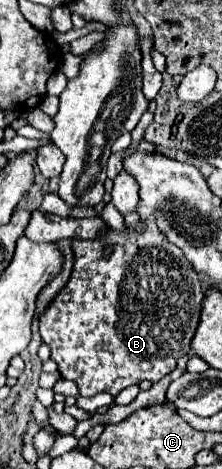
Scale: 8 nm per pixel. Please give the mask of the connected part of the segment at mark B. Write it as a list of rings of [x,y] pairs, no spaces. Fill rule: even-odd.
[[[151,220],[145,222],[143,234],[135,234],[133,228],[129,228],[129,234],[121,234],[117,230],[111,230],[111,234],[107,234],[107,238],[73,240],[73,252],[75,252],[75,268],[73,268],[69,284],[59,292],[59,296],[51,302],[51,306],[39,318],[41,338],[51,348],[51,360],[57,362],[61,376],[67,380],[73,380],[79,386],[81,396],[95,396],[97,392],[111,392],[113,396],[117,396],[123,388],[127,388],[131,384],[139,384],[143,380],[159,382],[165,374],[175,370],[177,360],[189,352],[189,344],[191,344],[191,338],[195,334],[195,328],[199,322],[199,312],[201,312],[201,302],[203,302],[201,278],[199,278],[199,274],[195,274],[195,268],[187,262],[187,258],[183,258],[183,252],[177,246],[173,246],[171,242],[167,242],[167,238],[163,238],[159,228]],[[103,246],[111,246],[113,254],[105,256]]]

